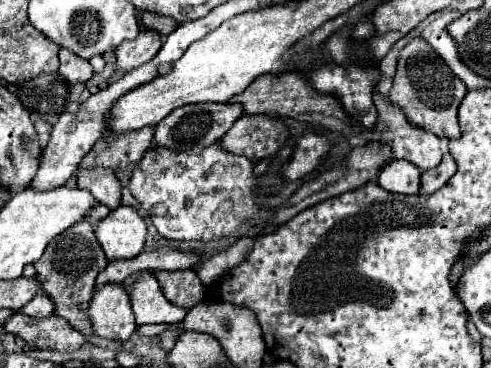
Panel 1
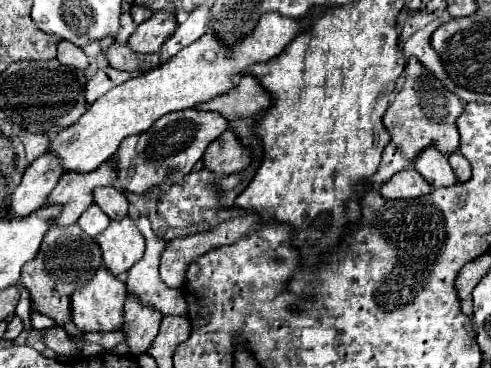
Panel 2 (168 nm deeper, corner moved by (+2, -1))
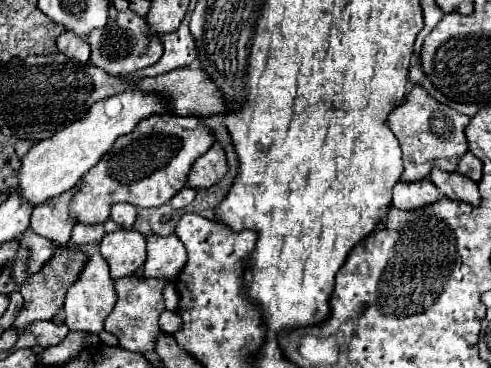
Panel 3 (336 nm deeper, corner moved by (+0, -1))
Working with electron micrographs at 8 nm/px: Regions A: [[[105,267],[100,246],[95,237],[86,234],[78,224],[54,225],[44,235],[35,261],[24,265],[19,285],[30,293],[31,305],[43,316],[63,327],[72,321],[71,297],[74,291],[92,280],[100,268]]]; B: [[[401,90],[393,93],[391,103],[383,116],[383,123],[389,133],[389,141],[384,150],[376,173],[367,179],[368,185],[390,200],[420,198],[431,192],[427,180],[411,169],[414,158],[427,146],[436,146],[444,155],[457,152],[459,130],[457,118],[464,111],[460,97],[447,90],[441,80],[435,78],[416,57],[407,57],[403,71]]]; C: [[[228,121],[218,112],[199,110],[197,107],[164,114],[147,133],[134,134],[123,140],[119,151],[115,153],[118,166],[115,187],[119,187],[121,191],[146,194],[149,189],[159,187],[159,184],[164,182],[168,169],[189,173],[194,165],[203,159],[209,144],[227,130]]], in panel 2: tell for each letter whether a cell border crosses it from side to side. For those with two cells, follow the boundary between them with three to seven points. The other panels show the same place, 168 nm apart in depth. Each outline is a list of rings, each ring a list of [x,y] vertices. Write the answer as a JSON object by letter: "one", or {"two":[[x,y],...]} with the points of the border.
{"A":"one","B":{"two":[[410,169],[404,168],[394,173],[379,190]]},"C":"one"}

